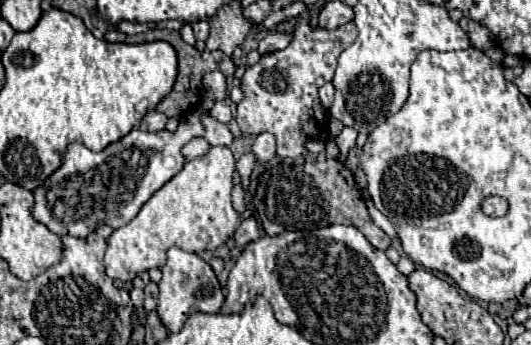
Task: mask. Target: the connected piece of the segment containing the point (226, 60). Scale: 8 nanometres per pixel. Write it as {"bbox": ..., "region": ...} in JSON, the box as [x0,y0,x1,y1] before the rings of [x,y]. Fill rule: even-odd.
{"bbox":[127,29,236,119],"region":[[[152,29],[145,34],[136,34],[129,36],[127,39],[129,43],[135,44],[143,43],[144,41],[152,42],[156,40],[168,41],[168,43],[176,49],[176,53],[178,53],[178,79],[176,79],[176,85],[174,85],[174,89],[172,89],[172,91],[170,91],[170,93],[168,93],[168,95],[158,103],[158,107],[156,107],[156,111],[164,113],[168,119],[170,119],[170,117],[182,117],[188,109],[192,109],[192,107],[198,103],[200,79],[202,79],[202,75],[204,75],[204,73],[220,69],[224,75],[234,75],[234,69],[236,69],[236,67],[234,67],[234,61],[232,61],[228,55],[224,55],[222,51],[198,51],[196,47],[192,47],[192,45],[184,43],[178,31]]]}

